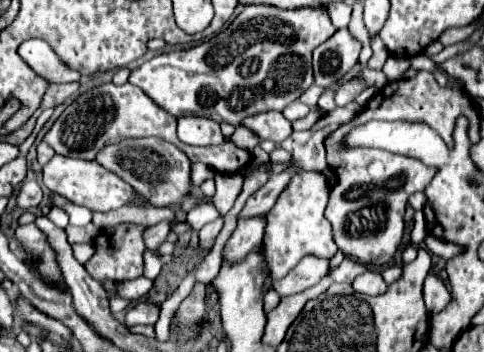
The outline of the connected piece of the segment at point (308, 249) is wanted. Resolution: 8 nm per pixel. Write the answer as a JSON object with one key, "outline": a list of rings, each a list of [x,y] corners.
{"outline":[[[299,172],[291,180],[291,184],[283,190],[273,210],[267,214],[267,228],[263,238],[263,254],[267,260],[267,268],[273,280],[285,278],[289,270],[293,270],[301,258],[317,256],[331,260],[337,252],[333,242],[331,226],[323,216],[329,200],[329,184],[319,172]]]}

